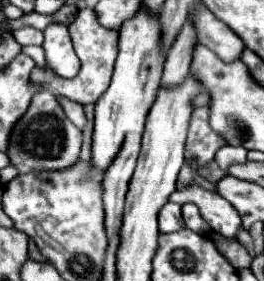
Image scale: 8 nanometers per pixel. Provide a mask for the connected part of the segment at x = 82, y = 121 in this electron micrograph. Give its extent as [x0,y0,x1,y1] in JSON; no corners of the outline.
[61,99,87,131]

